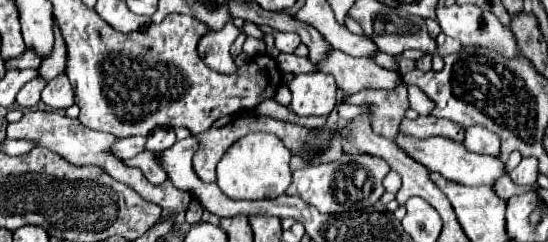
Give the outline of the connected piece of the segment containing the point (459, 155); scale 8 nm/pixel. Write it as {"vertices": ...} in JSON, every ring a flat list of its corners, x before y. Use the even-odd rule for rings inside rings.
{"vertices":[[398,133,398,137,394,139,394,143,408,155,412,157,416,163,424,165,428,171,436,171,442,177,450,179,450,181,458,181,462,185,486,185,492,187,494,181,504,173,504,163,498,157,486,157,480,153,472,153,468,151,462,143,458,141,450,141,446,137,428,137,428,139,416,139,412,135,406,133]]}

